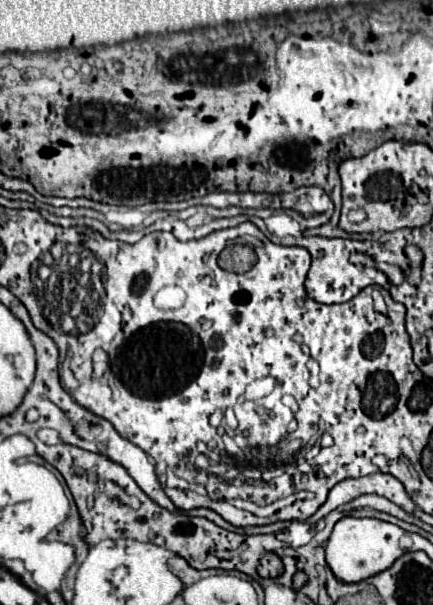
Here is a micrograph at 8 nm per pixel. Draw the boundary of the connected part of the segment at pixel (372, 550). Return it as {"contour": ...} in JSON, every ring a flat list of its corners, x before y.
{"contour":[[342,517,326,543,326,563,334,575,344,583,358,583,366,577,372,577,388,569,404,551,398,545,398,539,406,531,398,525,372,519,372,517]]}

